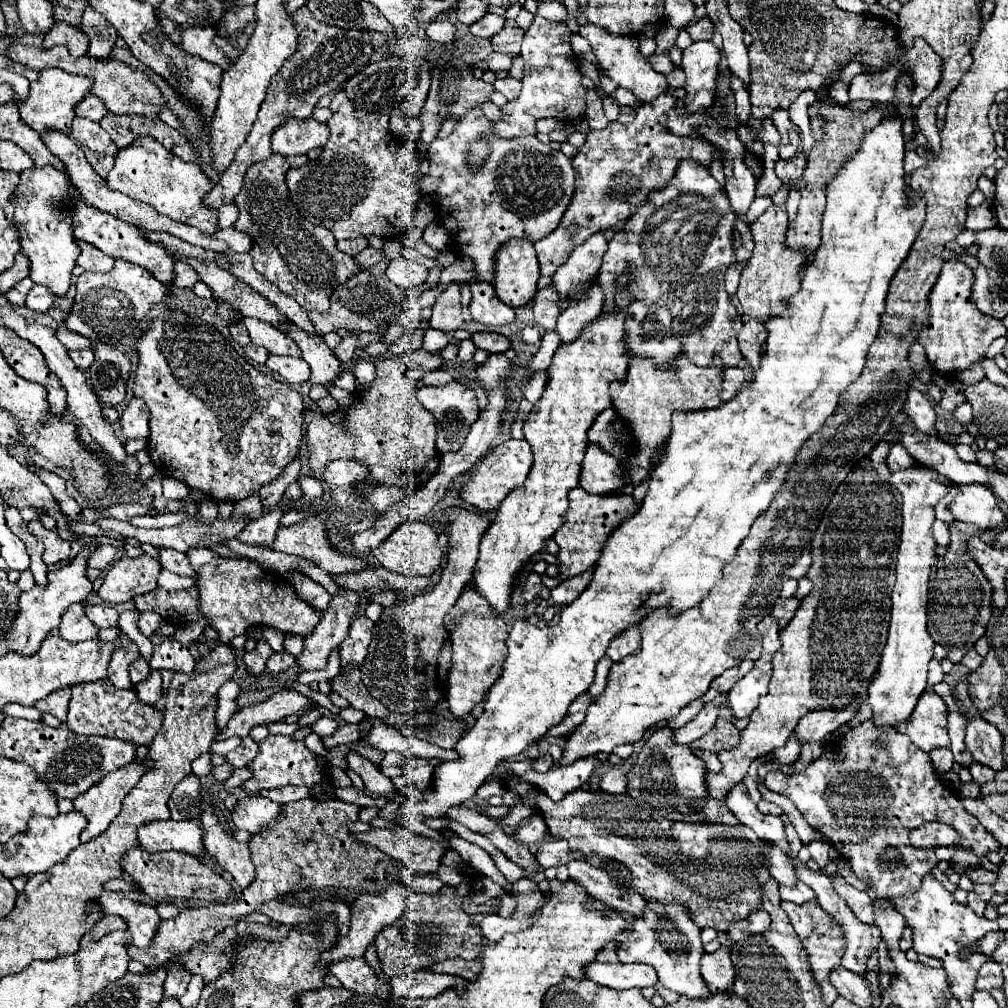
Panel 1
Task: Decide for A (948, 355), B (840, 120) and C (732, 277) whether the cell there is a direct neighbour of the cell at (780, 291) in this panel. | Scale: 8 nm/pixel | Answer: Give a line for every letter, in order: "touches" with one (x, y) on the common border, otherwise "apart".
A: apart
B: touches (793, 247)
C: touches (739, 278)

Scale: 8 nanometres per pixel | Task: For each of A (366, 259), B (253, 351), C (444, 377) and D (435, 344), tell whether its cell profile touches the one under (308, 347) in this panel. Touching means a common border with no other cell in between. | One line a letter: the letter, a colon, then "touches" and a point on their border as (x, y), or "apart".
A: apart
B: apart
C: apart
D: apart

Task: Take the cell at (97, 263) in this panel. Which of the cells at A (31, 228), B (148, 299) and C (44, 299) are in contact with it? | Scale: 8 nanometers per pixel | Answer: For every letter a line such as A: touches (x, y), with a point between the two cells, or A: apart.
A: touches (79, 251)
B: touches (102, 272)
C: apart

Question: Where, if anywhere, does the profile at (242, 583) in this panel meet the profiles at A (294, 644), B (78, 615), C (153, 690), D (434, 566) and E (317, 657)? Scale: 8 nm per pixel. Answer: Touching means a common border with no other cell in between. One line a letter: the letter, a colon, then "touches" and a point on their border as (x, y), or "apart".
A: touches (296, 635)
B: apart
C: apart
D: apart
E: touches (315, 627)

